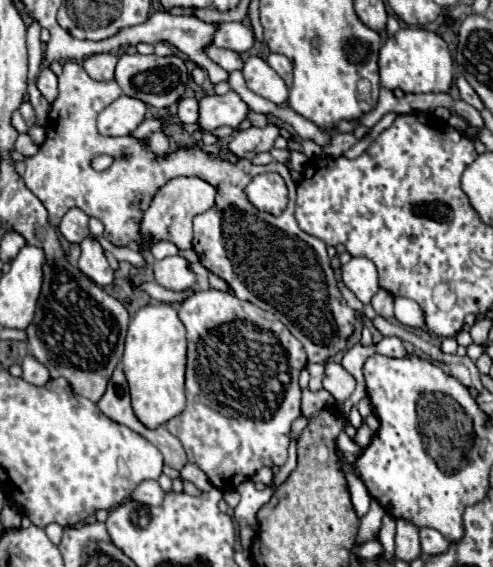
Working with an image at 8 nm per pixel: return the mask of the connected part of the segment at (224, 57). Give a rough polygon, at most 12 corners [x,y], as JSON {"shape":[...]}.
{"shape":[[209,46],[213,62],[227,70],[241,70],[243,60],[237,52]]}

